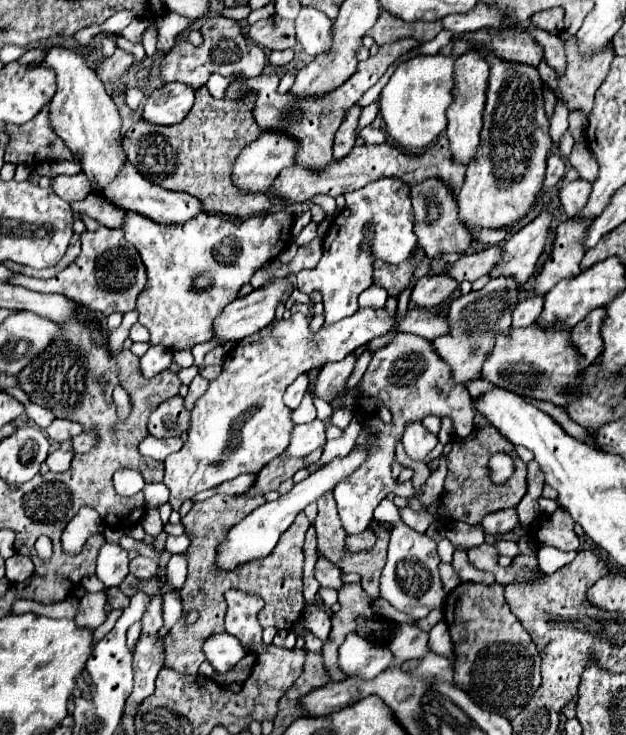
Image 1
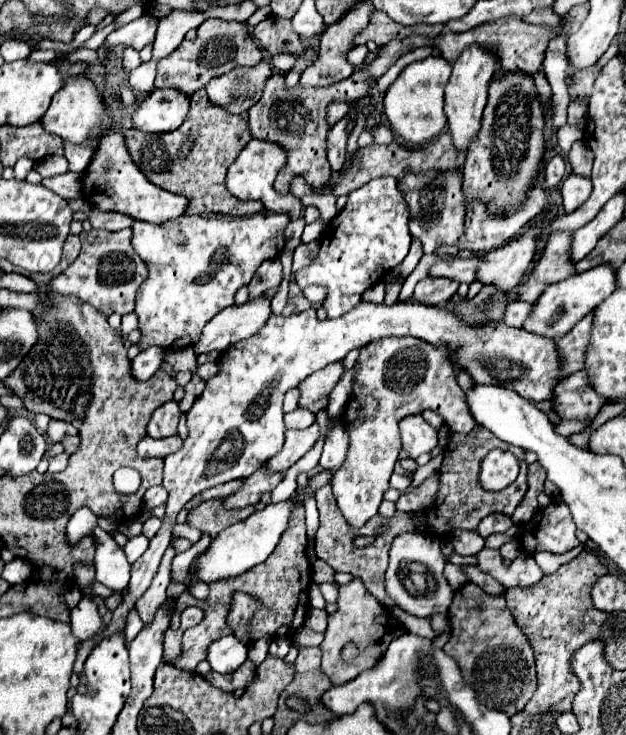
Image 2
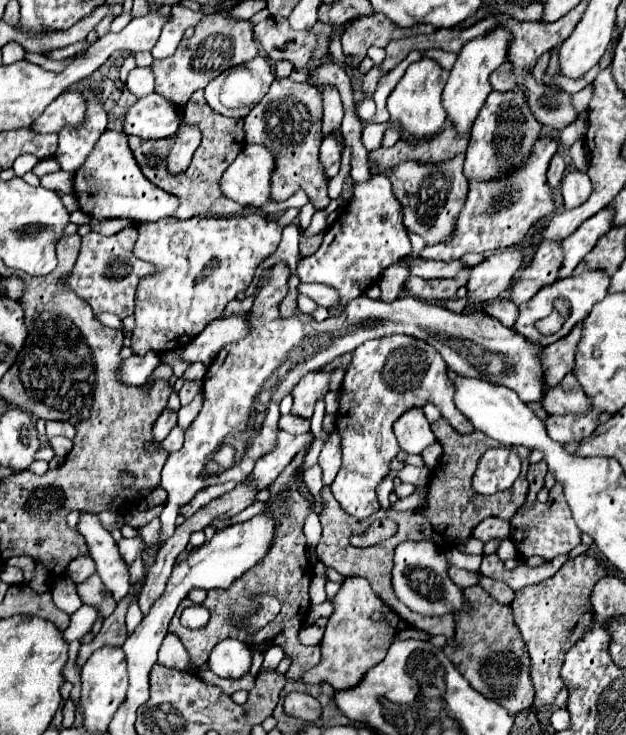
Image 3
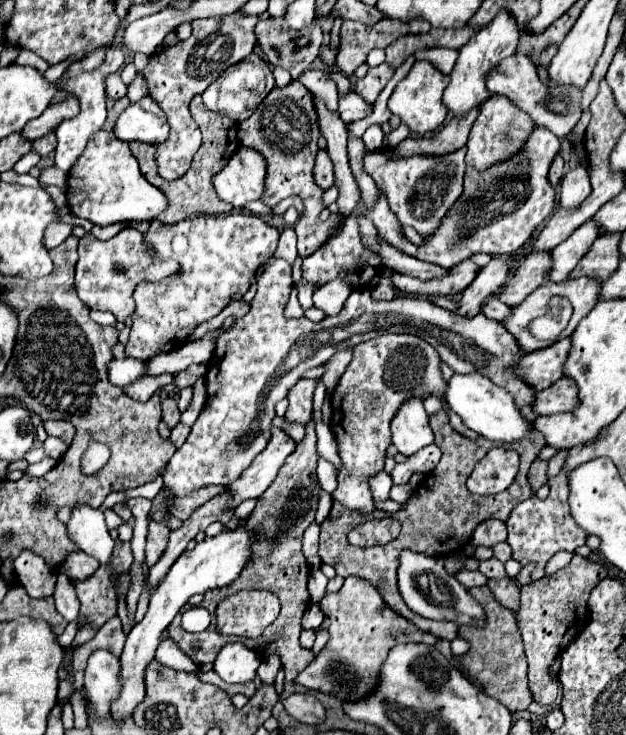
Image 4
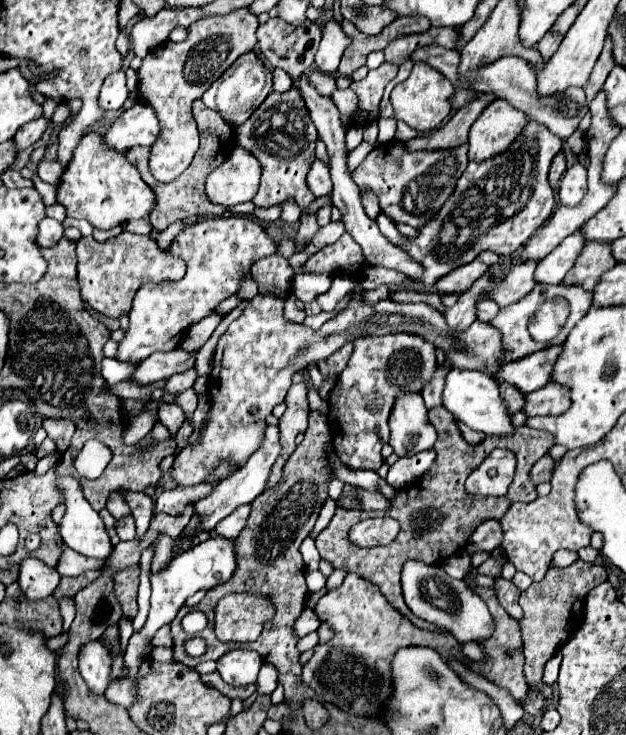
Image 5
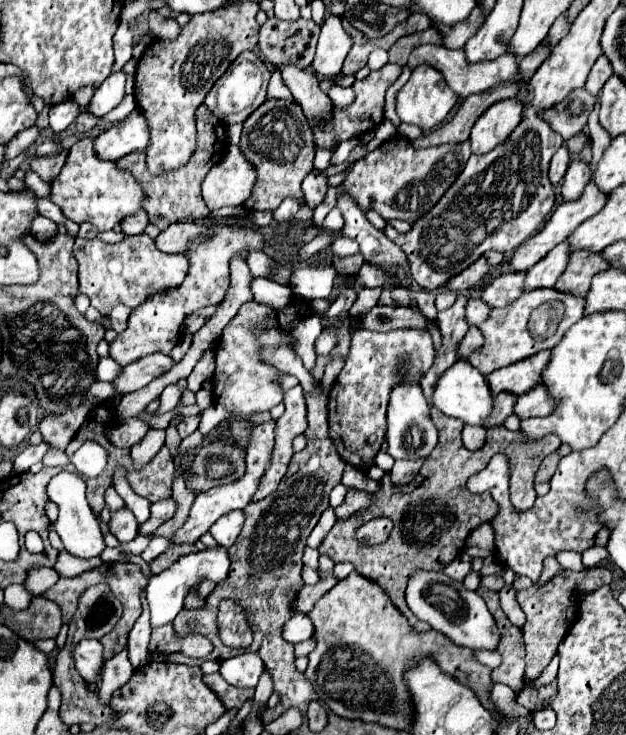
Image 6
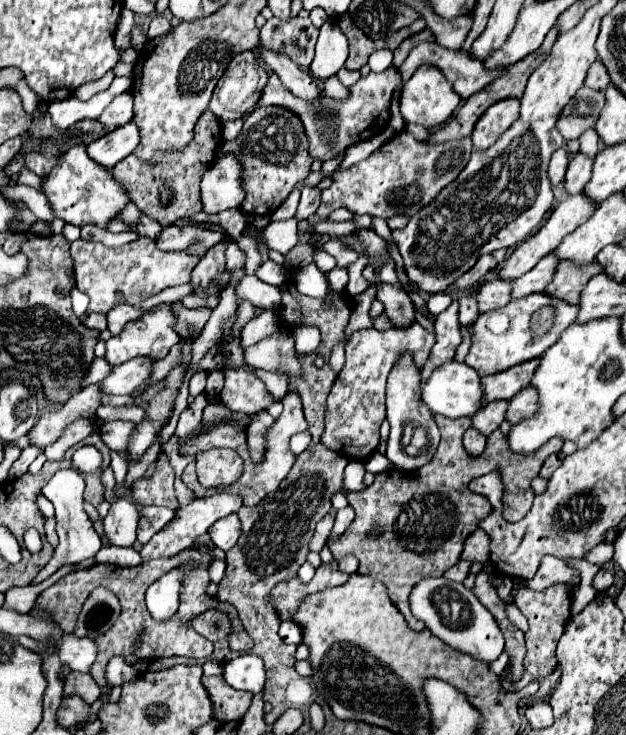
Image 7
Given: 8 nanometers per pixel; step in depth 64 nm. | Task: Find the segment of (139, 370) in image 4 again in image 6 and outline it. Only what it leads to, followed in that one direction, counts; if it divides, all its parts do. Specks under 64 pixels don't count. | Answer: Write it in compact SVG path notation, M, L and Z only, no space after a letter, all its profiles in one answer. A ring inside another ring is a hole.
M100 358L100 364L96 368L96 378L114 382L116 376L120 376L120 370L122 370L122 366L116 364L112 358Z

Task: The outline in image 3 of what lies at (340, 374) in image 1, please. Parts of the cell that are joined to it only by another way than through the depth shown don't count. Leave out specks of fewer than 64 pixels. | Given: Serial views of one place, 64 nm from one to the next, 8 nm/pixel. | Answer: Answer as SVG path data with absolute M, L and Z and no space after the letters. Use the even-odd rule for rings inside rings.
M312 372L312 374L304 376L300 380L300 384L296 384L296 388L292 390L292 396L294 396L292 414L310 418L314 414L314 404L320 398L324 398L328 392L330 376L332 376L332 372Z

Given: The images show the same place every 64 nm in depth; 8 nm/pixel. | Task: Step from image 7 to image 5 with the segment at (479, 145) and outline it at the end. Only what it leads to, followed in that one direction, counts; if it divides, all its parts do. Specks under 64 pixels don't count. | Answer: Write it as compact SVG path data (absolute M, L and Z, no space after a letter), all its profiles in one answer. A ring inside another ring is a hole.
M496 98L484 108L484 112L470 128L468 158L474 162L486 162L506 152L524 132L526 124L528 118L524 112L512 108L506 100Z

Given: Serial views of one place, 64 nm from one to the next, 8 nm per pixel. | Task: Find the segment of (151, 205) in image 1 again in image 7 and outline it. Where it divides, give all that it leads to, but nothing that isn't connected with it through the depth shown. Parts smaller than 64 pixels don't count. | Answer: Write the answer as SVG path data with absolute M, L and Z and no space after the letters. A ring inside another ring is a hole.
M74 144L64 154L62 164L44 178L44 194L54 208L54 214L76 226L94 224L98 228L108 228L108 224L130 204L128 192L124 192L122 184L112 176L110 168L100 166L88 156L86 144Z

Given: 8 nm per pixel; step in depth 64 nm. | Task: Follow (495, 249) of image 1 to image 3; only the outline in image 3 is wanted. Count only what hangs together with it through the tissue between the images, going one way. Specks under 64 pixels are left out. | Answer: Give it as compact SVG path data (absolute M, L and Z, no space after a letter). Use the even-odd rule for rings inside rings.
M416 260L412 264L412 276L420 278L454 278L462 270L468 270L468 266L462 260L452 260L452 262L440 262L440 260Z

